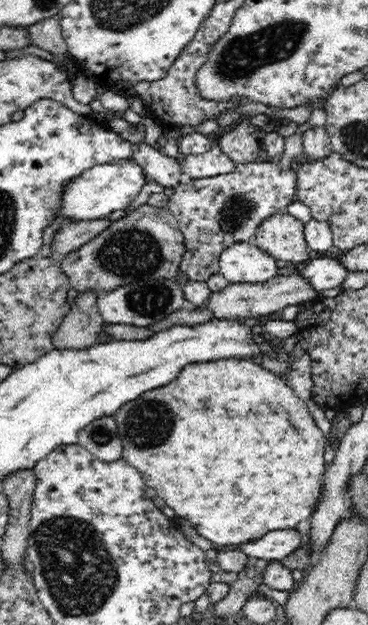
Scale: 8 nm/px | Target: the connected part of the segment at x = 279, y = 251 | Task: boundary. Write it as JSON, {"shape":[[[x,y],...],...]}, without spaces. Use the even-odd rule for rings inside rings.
{"shape":[[[279,212],[259,223],[252,243],[275,260],[302,263],[313,255],[306,242],[304,227],[302,220]]]}

